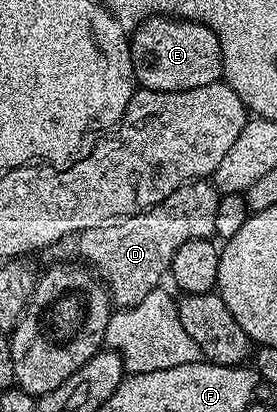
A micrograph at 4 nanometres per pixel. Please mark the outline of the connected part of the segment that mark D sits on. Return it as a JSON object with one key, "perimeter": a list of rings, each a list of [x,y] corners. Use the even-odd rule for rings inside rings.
{"perimeter":[[[194,179],[191,183],[179,185],[171,197],[137,215],[126,215],[102,227],[68,235],[48,248],[47,255],[53,261],[80,261],[92,265],[111,296],[112,306],[117,309],[134,307],[147,297],[147,293],[162,286],[161,278],[169,275],[169,266],[175,253],[179,253],[179,245],[192,239],[213,239],[216,236],[218,200],[219,192],[212,182]]]}

